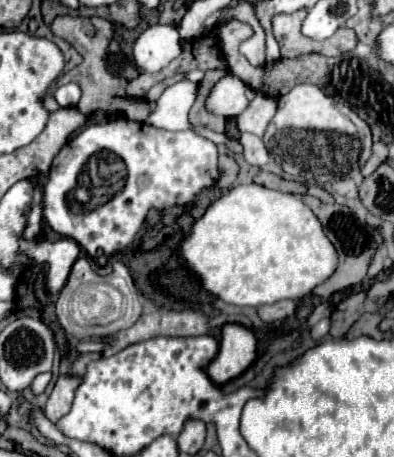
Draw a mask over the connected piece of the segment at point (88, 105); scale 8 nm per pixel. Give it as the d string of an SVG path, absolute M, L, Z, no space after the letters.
M57 16L51 24L51 30L55 36L67 40L81 56L83 56L83 62L79 66L75 66L71 72L65 74L67 80L71 82L77 82L83 90L83 96L77 104L77 108L81 110L81 114L89 116L97 110L103 110L103 112L123 112L125 118L129 120L135 120L135 122L145 122L147 116L149 116L149 106L145 100L135 100L131 96L125 94L125 86L127 86L127 80L115 80L115 76L111 76L105 68L105 50L107 50L107 44L113 36L111 32L111 26L99 26L97 24L97 34L95 34L95 22L87 22L85 26L85 20L79 18L79 16Z

